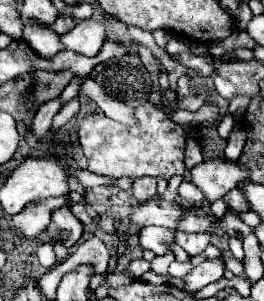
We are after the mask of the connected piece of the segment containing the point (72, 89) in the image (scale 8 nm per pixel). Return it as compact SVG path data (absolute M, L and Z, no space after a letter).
M75 77L71 79L71 83L65 87L65 91L61 93L61 99L63 99L63 103L67 103L67 101L71 101L77 93L79 93L79 89L81 89L81 85L83 85L83 81L85 81L87 77L77 77L77 81L75 81Z

